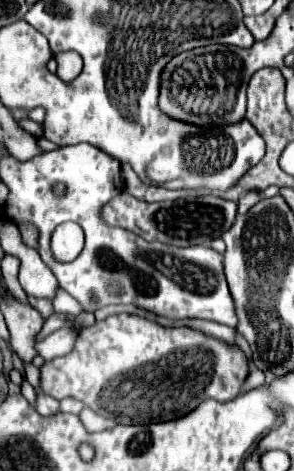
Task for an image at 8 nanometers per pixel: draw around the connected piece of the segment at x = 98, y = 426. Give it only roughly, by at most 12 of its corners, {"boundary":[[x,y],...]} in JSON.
{"boundary":[[90,408],[80,412],[88,432],[100,432],[116,426],[114,420],[102,418]]}

